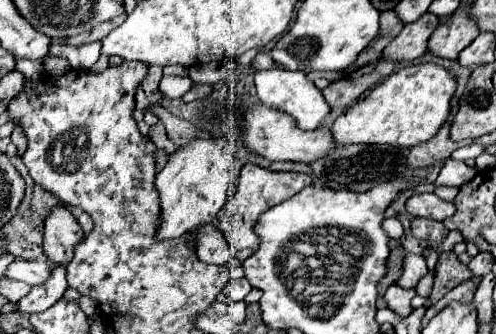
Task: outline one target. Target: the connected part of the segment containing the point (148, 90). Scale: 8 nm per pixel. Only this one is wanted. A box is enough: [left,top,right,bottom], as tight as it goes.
[135,66,163,110]

